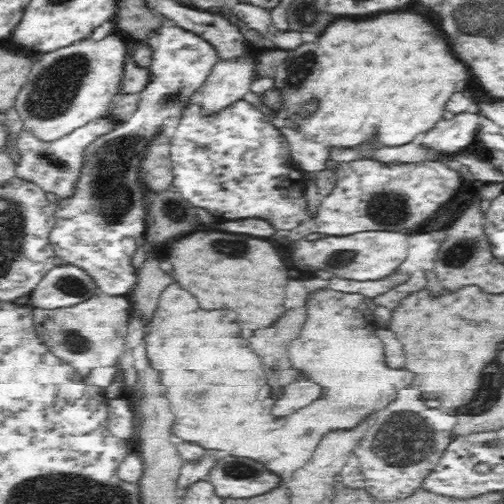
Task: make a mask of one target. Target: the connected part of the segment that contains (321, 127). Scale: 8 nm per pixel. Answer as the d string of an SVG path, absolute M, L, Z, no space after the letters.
M416 12L384 14L362 22L335 20L327 25L316 44L304 44L289 52L274 77L278 104L274 104L276 108L273 110L296 124L296 128L280 126L276 129L282 138L286 138L290 161L298 170L326 170L332 150L336 148L366 145L370 148L394 148L410 144L448 116L445 106L450 94L454 93L454 84L458 80L466 80L468 70L452 56L440 32L426 22L428 20Z

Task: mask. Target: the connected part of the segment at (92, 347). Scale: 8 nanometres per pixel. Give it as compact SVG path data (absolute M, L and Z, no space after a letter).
M99 294L68 308L34 308L34 324L38 336L48 344L48 352L56 352L60 360L76 364L76 368L116 368L120 352L124 352L124 328L132 310L127 296Z

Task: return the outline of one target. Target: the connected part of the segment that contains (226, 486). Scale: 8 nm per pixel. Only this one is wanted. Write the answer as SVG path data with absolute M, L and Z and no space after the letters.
M226 456L220 459L212 467L207 478L215 488L215 493L221 499L242 498L242 496L254 496L254 494L262 494L270 489L276 488L279 478L276 475L266 472L264 465L254 462L247 458L238 458Z

